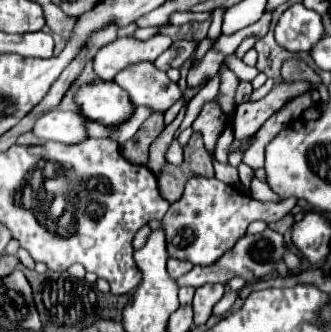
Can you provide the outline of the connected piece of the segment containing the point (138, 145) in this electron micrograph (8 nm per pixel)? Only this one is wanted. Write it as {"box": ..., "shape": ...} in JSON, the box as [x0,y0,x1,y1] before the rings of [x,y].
{"box":[120,112,164,164],"shape":[[[164,112],[160,114],[152,114],[142,126],[140,130],[120,146],[122,156],[132,162],[132,164],[146,164],[148,158],[148,148],[154,142],[154,138],[160,134],[160,130],[164,128]]]}

